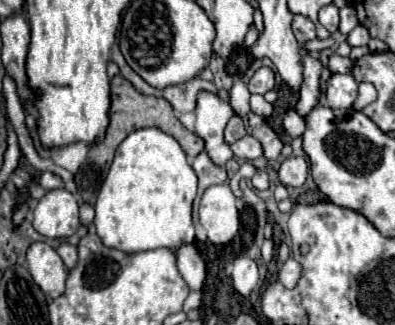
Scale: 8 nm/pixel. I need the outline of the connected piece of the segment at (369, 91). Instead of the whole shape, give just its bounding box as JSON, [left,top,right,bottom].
[357,83,377,109]

